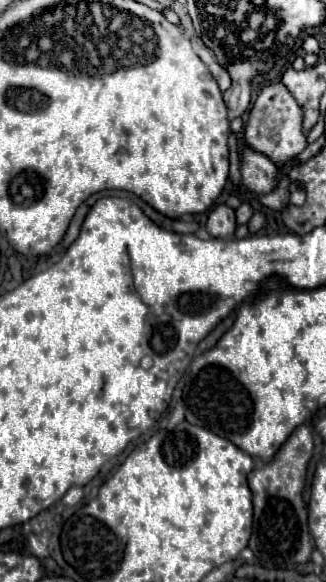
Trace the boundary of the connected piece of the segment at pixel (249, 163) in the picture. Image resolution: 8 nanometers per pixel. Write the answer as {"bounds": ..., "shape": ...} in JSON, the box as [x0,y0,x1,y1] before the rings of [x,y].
{"bounds":[241,142,277,194],"shape":[[[241,142],[241,176],[243,176],[243,184],[251,192],[269,194],[277,184],[275,174],[277,174],[277,166],[265,154]]]}

